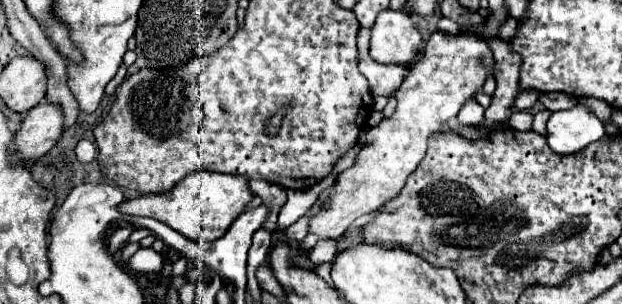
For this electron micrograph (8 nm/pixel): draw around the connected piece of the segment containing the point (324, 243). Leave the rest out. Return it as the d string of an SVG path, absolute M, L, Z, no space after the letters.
M321 239L309 253L313 265L321 265L333 259L333 255L337 253L337 239Z

